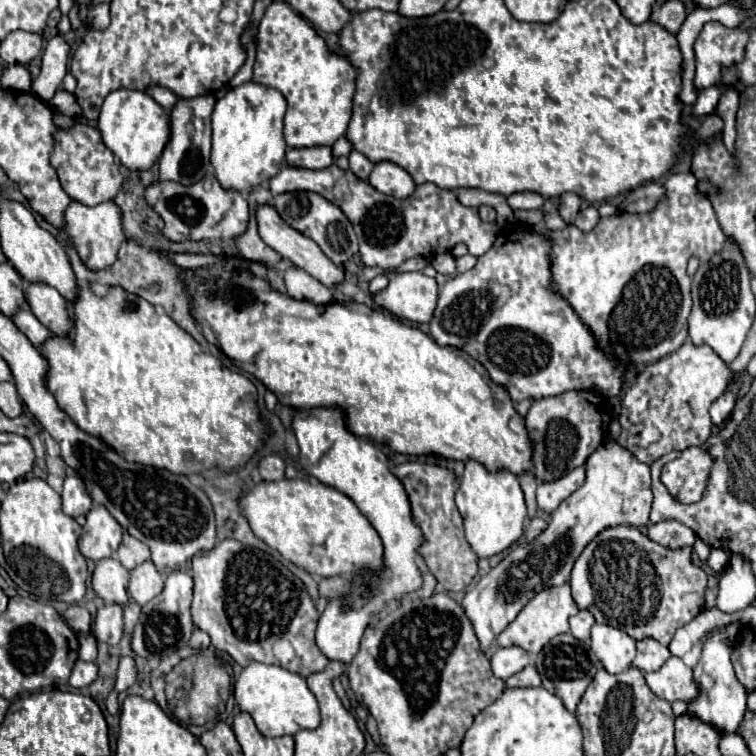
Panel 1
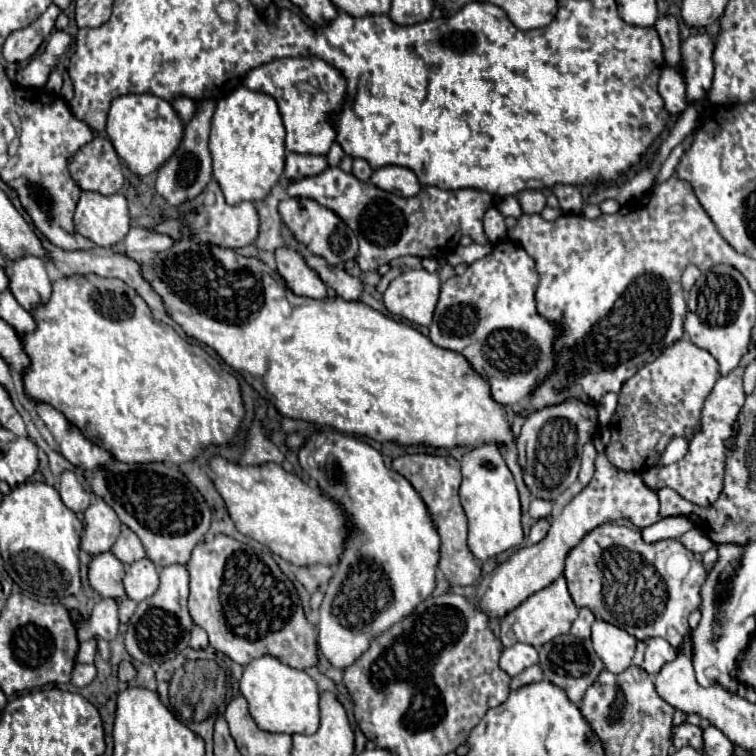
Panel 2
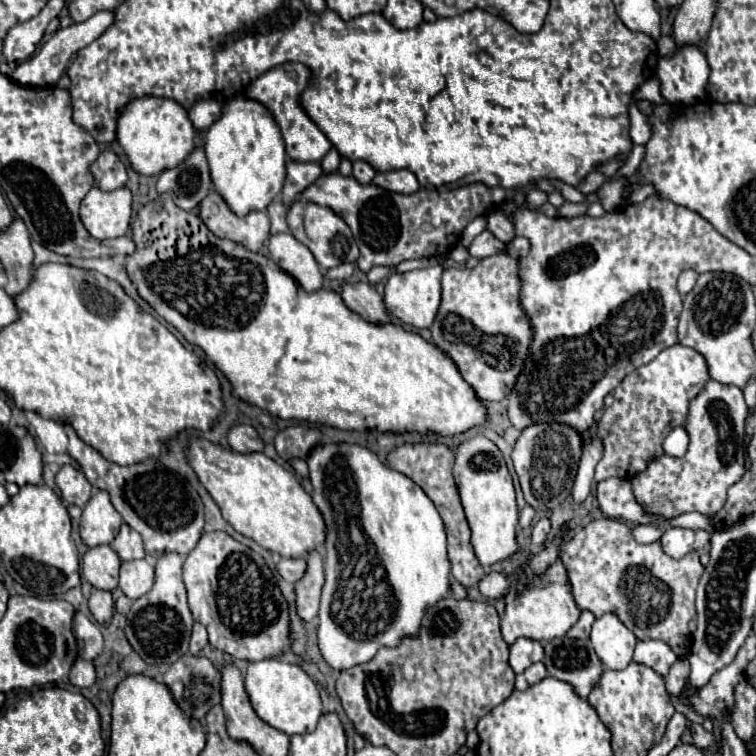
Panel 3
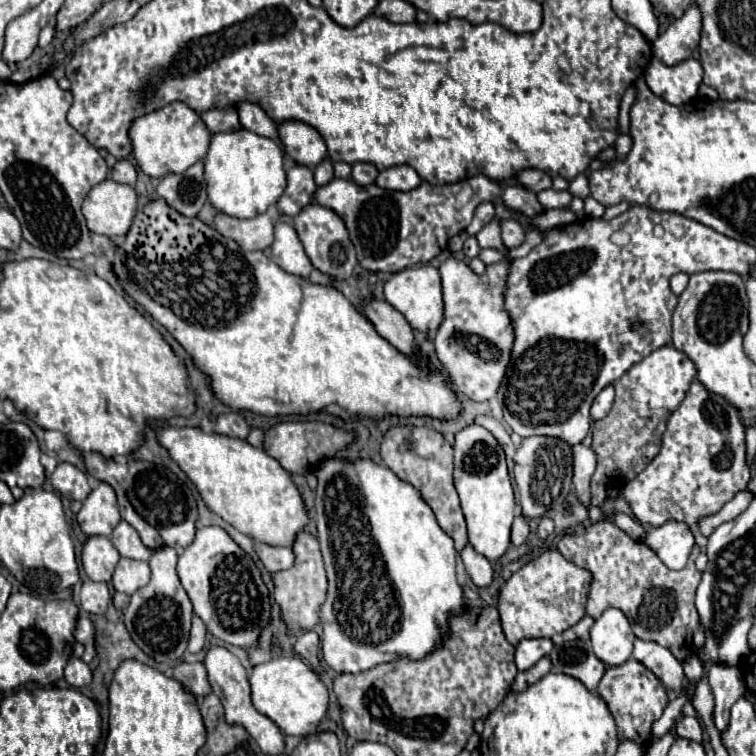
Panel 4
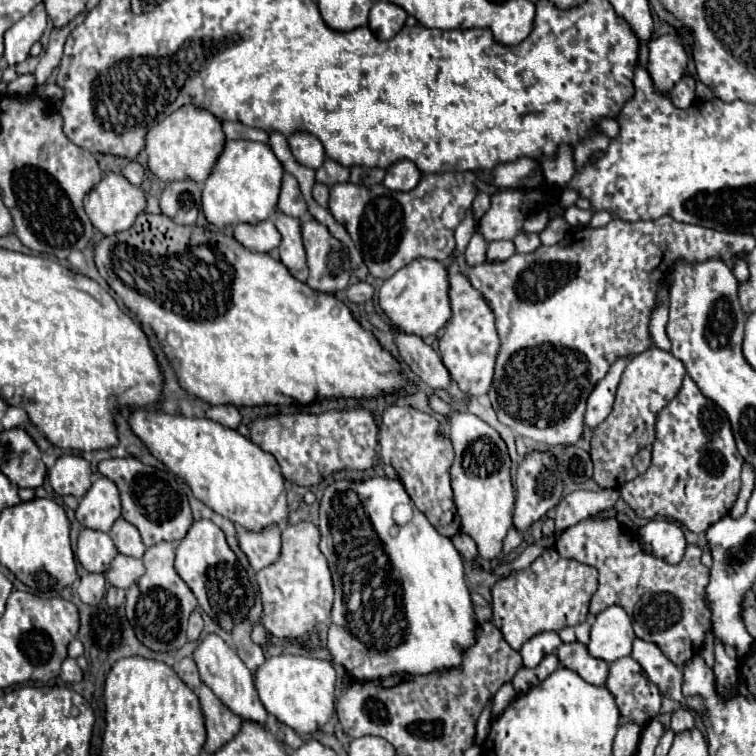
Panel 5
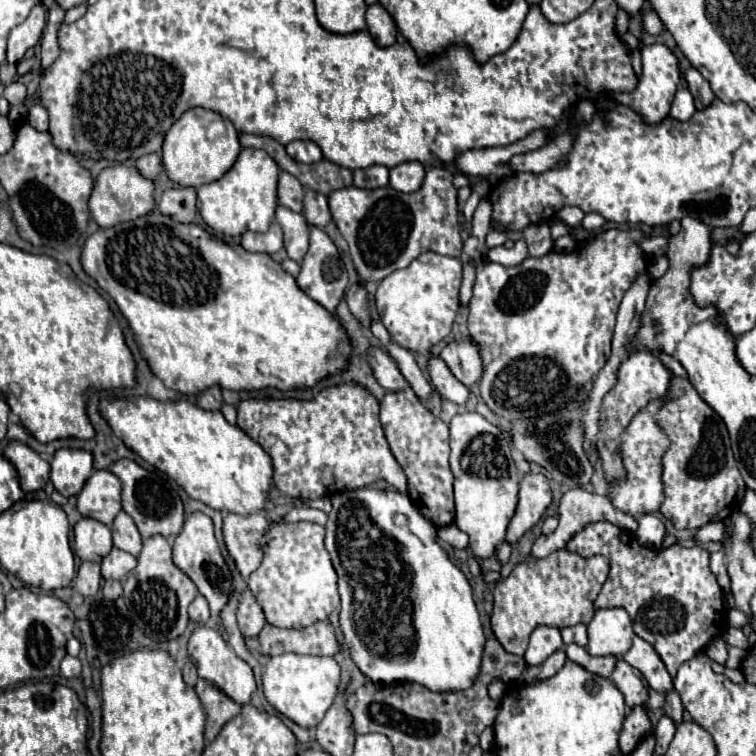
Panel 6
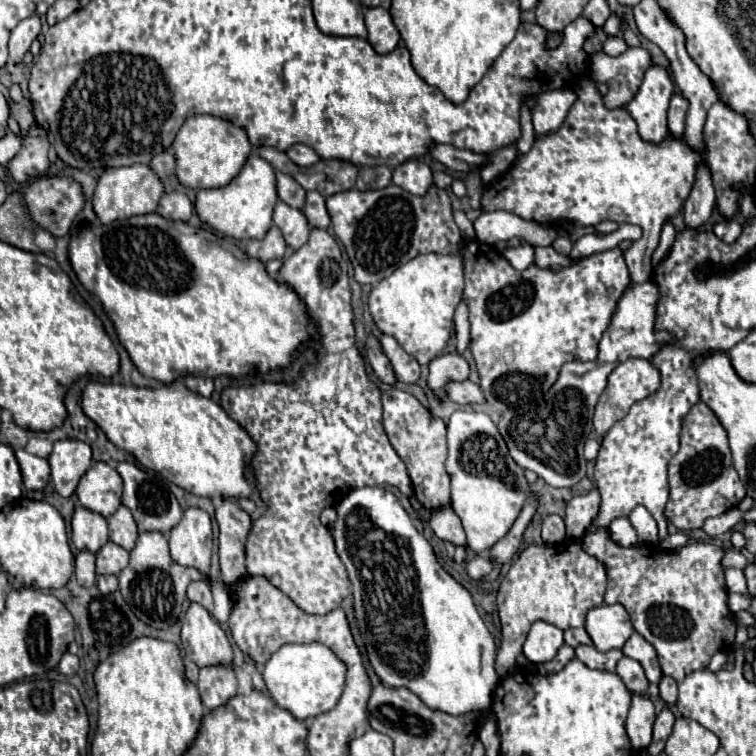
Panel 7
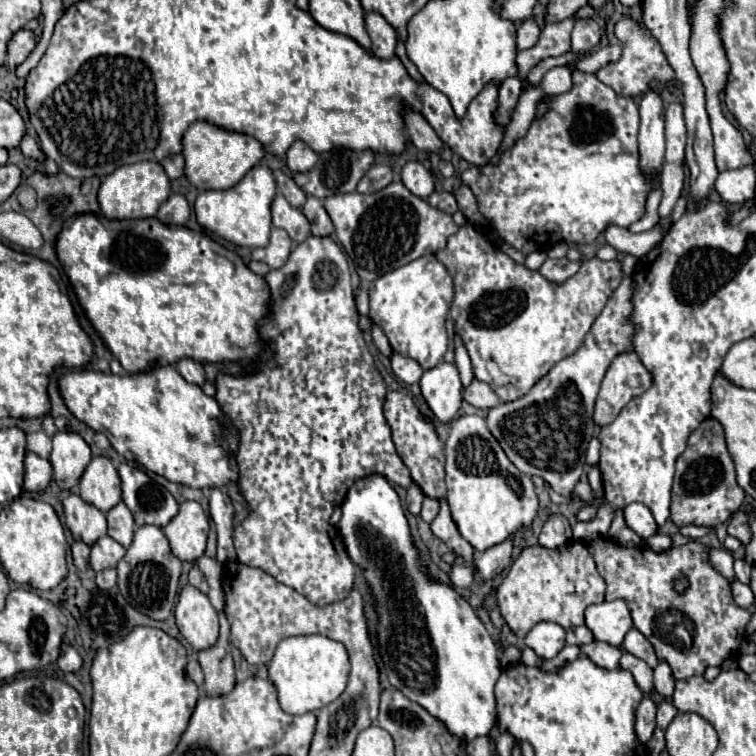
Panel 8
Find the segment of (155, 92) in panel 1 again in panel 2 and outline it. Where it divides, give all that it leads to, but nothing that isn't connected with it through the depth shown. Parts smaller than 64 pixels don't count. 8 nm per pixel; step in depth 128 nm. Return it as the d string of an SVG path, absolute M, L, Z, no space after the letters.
M176 98L176 100L172 102L172 106L174 106L174 110L180 114L182 122L192 120L192 116L194 116L196 110L198 110L198 104L196 104L194 100L190 100L190 98Z

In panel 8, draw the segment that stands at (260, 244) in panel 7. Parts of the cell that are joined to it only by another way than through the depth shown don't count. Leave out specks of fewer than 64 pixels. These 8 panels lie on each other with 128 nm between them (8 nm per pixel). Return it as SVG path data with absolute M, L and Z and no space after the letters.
M272 228L270 244L264 248L254 248L252 258L266 262L270 268L280 268L282 264L286 264L286 260L290 256L290 248L292 248L290 236L280 228Z

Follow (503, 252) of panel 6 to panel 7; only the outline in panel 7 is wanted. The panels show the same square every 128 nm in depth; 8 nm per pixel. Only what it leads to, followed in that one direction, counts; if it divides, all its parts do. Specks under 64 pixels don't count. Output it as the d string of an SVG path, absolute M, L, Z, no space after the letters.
M522 244L518 248L508 248L504 252L504 256L516 270L526 270L530 264L534 264L534 248L530 244Z

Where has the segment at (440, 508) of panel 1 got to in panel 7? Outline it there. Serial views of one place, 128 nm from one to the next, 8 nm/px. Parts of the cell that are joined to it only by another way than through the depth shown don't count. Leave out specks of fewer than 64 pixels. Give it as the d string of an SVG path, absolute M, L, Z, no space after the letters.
M398 388L386 390L382 394L384 404L384 430L390 438L390 444L402 458L412 478L414 494L418 502L436 510L450 504L450 476L444 468L446 460L446 424L440 418L434 418L412 394L402 392Z

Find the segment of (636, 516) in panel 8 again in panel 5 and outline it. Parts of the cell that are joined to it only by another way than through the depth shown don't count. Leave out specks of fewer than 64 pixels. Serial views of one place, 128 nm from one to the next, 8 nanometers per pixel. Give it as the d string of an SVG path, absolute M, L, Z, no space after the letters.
M650 520L638 528L638 536L646 552L664 558L670 564L678 564L684 556L686 538L682 530L670 520Z

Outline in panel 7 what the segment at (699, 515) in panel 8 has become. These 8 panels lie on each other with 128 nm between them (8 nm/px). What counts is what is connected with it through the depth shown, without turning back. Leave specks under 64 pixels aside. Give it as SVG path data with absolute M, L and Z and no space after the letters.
M704 402L696 404L682 424L680 450L670 460L668 480L670 500L666 504L666 518L682 532L702 528L706 518L720 516L730 508L736 508L746 496L738 472L732 466L726 430Z

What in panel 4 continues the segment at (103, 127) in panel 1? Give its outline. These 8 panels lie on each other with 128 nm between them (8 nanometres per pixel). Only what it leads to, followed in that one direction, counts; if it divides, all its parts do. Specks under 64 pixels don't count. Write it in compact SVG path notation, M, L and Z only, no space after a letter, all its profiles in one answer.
M174 102L164 106L162 110L138 118L130 128L130 138L134 144L134 156L142 172L150 178L162 178L168 174L186 172L186 168L190 168L198 160L204 160L208 154L212 132L206 128L206 124L202 124L198 112L182 102Z

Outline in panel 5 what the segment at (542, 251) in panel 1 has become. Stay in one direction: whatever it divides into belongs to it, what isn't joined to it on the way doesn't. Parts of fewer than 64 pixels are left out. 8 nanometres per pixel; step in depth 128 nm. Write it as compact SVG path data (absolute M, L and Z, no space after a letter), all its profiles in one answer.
M456 262L450 266L450 300L452 300L452 318L446 324L444 336L440 338L442 362L462 392L470 396L486 394L492 384L494 362L500 348L498 332L494 326L494 312L482 298L482 294L472 288L468 278L460 274Z

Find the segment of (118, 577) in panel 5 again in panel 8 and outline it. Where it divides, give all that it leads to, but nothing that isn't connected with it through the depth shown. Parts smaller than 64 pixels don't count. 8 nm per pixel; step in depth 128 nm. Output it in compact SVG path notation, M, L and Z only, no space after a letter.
M102 536L92 544L90 550L90 566L94 572L102 572L118 564L118 560L126 554L126 550L110 536Z

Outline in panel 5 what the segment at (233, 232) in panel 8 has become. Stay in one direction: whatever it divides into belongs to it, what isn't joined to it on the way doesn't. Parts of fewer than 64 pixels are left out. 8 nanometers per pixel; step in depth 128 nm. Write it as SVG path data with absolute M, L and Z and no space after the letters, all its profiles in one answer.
M228 140L214 172L206 178L202 188L202 210L206 220L218 228L240 222L258 224L266 220L278 204L282 174L284 168L268 144L252 140Z

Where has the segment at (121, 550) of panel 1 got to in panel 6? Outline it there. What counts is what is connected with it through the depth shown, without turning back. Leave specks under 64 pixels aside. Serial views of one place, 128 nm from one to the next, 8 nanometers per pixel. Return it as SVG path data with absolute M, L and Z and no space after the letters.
M122 510L112 524L112 542L116 548L138 556L138 552L142 550L142 536L134 524L134 520Z

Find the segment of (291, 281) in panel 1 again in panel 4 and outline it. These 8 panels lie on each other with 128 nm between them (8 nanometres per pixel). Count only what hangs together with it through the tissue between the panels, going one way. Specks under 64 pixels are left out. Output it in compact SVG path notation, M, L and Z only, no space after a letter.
M278 222L274 226L272 256L274 256L274 262L288 274L308 278L308 274L312 272L312 264L302 248L302 242L298 240L294 226L288 222Z

